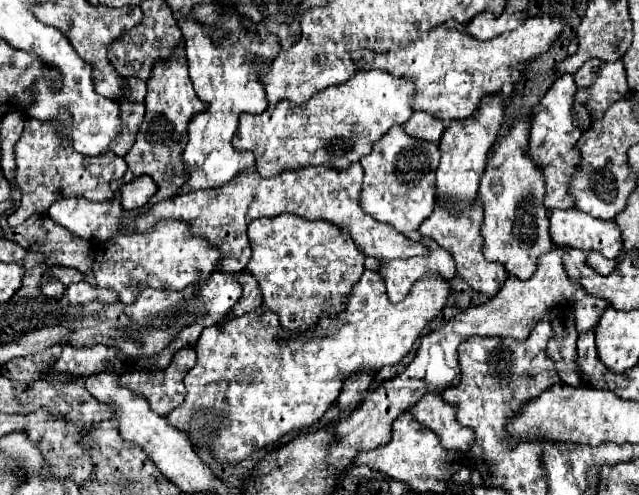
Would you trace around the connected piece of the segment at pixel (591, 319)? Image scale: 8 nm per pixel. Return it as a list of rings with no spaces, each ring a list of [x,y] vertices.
[[[585,294],[583,298],[575,300],[573,302],[573,318],[575,318],[577,332],[593,330],[595,324],[597,324],[597,320],[599,320],[599,316],[603,314],[603,310],[607,306],[609,306],[607,300],[591,296],[591,294]]]

